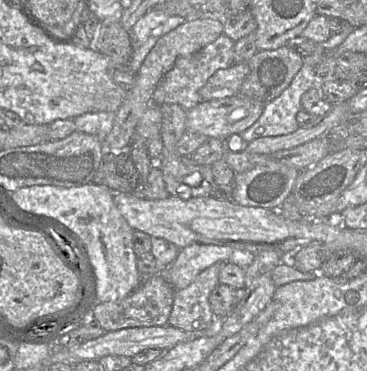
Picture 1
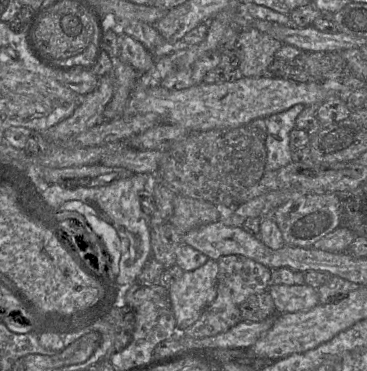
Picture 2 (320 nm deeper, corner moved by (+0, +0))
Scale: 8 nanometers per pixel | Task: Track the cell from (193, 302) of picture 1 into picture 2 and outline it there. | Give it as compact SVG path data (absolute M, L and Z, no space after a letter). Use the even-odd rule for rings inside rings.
M227 255L218 259L217 294L199 319L180 332L192 338L205 338L223 333L242 321L240 305L250 296L267 291L272 270L242 255Z

